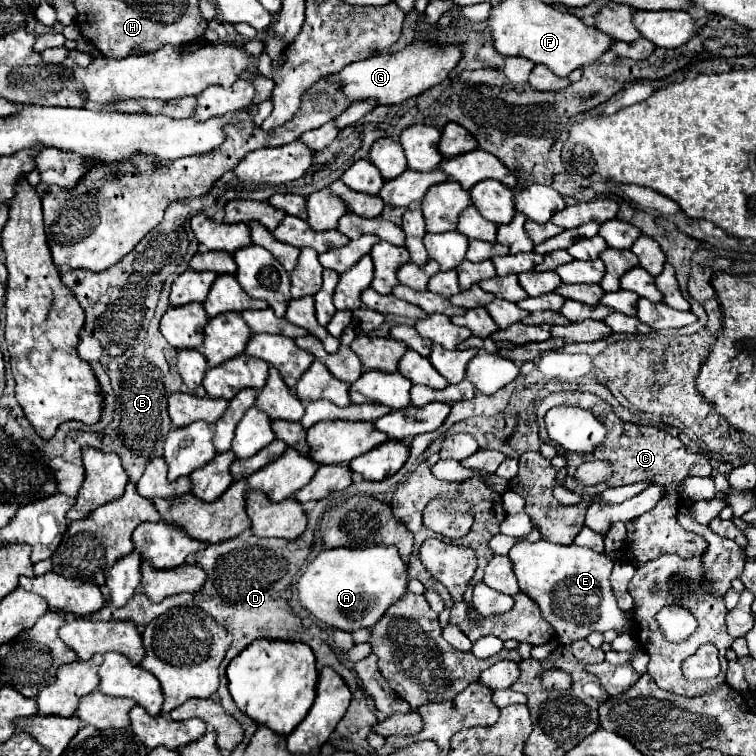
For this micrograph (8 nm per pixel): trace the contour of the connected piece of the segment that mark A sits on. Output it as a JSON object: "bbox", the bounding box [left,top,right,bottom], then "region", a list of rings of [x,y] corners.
{"bbox":[298,546,408,632],"region":[[[368,546],[368,548],[332,548],[322,550],[316,560],[312,560],[306,568],[306,572],[298,580],[298,592],[300,592],[300,604],[318,620],[346,630],[354,632],[358,628],[372,628],[384,612],[396,604],[408,590],[408,566],[402,562],[398,548],[394,546]]]}

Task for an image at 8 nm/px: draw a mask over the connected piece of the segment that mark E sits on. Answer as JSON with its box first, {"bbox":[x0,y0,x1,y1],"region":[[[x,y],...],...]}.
{"bbox":[508,540,630,644],"region":[[[522,540],[510,550],[508,556],[514,564],[520,592],[530,596],[540,606],[544,620],[552,624],[560,644],[572,644],[574,640],[588,638],[592,632],[628,632],[630,622],[618,608],[614,590],[608,580],[614,566],[614,560],[608,556],[586,548],[552,544],[546,540],[532,544]]]}

